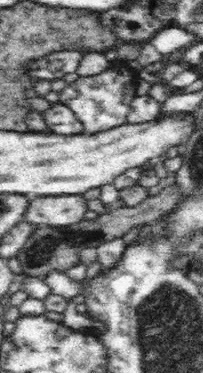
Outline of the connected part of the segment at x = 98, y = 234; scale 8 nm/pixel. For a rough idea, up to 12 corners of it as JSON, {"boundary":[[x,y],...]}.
{"boundary":[[176,186],[72,226],[40,226],[16,259],[43,278],[84,248],[122,238],[176,208]]}

